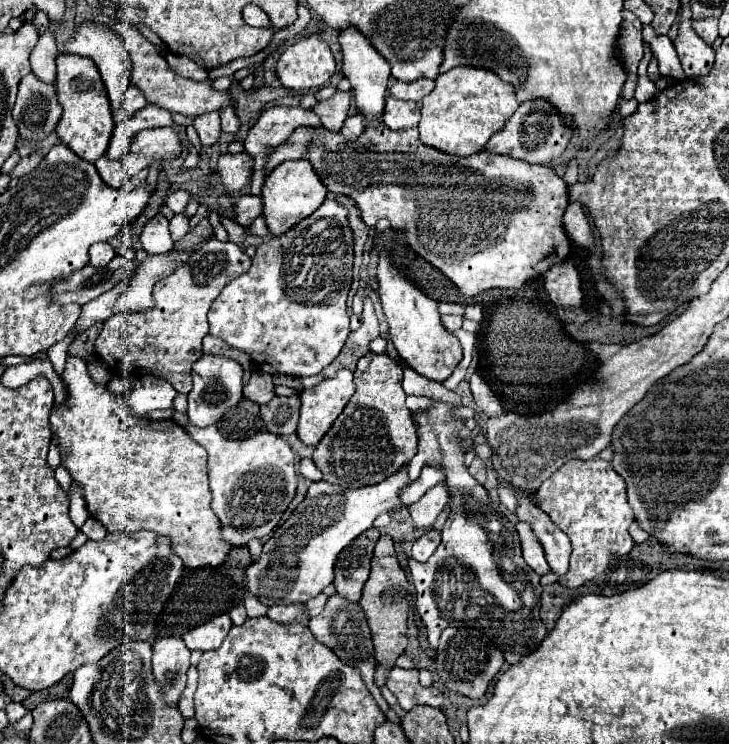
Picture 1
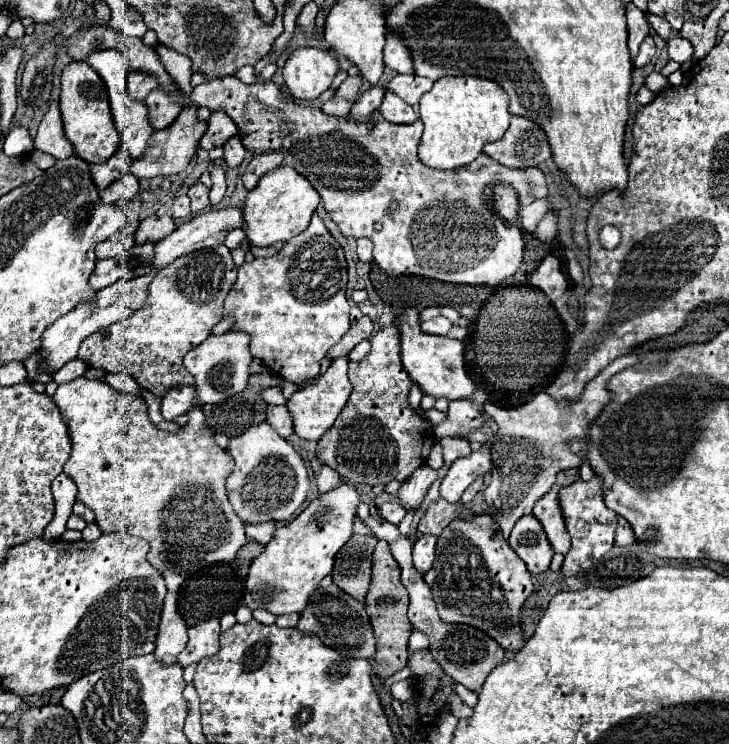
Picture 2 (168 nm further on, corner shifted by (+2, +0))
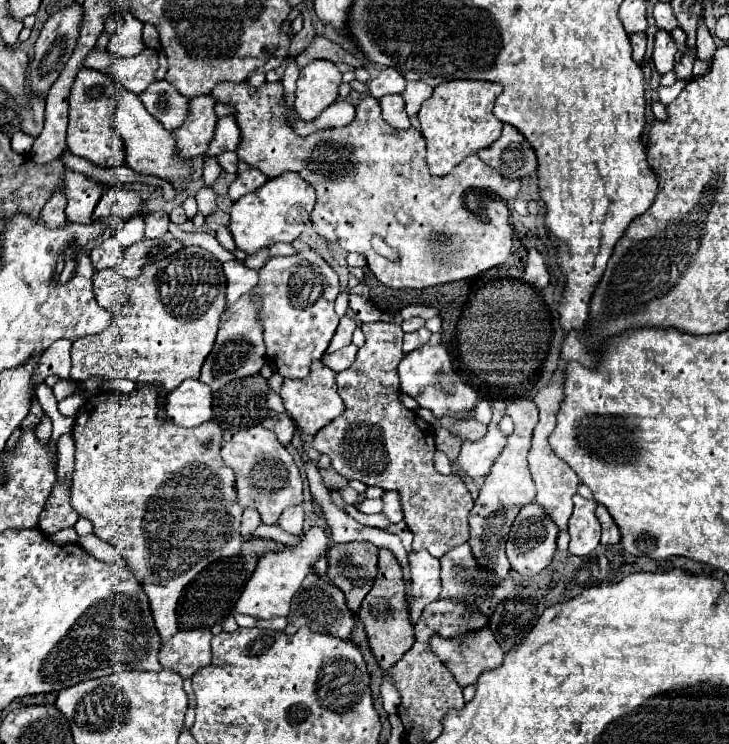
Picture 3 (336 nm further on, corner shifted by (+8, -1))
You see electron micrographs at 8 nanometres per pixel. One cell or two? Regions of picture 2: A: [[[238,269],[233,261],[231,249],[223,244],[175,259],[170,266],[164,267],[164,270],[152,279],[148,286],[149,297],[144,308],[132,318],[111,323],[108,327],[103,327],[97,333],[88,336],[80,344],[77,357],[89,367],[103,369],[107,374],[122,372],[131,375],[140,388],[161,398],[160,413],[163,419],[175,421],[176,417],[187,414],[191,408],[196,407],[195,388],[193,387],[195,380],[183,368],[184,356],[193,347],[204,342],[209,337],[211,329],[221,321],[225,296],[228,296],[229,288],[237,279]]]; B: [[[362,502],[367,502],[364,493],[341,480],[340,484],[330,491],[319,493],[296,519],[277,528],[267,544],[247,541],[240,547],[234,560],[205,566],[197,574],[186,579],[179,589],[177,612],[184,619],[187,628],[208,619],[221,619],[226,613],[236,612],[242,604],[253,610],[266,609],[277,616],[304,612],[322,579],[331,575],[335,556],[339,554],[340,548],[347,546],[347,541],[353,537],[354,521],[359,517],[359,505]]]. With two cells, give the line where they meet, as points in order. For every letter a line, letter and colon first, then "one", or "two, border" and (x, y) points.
A: two, border (192, 386), (172, 385), (162, 398)
B: two, border (265, 544), (248, 567), (244, 579), (243, 603)

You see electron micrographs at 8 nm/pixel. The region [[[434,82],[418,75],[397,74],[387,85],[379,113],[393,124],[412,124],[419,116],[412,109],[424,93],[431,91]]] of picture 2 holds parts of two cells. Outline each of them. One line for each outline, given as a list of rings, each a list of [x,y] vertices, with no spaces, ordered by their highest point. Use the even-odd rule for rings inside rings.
[[[397,74],[387,85],[387,91],[396,93],[408,105],[419,103],[424,93],[431,91],[434,82],[418,75]]]
[[[390,91],[385,93],[379,113],[386,121],[393,124],[412,124],[419,120],[419,116],[414,112],[412,106]]]

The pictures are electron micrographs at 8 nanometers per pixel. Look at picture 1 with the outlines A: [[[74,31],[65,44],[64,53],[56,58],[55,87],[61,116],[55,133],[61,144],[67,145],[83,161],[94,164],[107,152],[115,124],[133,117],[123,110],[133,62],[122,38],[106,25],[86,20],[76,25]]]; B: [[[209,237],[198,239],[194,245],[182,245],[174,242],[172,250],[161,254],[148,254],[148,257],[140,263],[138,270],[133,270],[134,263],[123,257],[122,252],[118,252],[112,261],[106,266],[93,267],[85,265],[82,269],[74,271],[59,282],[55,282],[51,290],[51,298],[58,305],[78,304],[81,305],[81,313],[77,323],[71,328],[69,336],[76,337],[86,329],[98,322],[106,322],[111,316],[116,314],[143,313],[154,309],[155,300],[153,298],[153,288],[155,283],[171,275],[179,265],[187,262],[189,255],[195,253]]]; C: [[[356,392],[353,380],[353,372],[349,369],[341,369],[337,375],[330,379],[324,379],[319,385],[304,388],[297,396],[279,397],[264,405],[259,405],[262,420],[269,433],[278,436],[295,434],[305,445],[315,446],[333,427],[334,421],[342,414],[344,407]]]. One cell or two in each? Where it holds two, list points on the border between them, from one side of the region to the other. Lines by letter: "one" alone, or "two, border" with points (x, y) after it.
A: two, border (64, 53), (86, 56), (95, 64), (110, 101), (115, 123)
B: two, border (134, 272), (107, 290), (81, 306)
C: two, border (298, 395), (300, 405), (295, 433)

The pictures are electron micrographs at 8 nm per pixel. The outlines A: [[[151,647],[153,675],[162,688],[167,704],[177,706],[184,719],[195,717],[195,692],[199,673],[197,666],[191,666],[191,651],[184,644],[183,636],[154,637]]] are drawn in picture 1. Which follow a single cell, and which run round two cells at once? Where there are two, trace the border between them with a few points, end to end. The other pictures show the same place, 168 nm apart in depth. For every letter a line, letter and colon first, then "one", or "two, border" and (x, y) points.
A: two, border (190, 665), (186, 671), (186, 682), (180, 693), (177, 705)

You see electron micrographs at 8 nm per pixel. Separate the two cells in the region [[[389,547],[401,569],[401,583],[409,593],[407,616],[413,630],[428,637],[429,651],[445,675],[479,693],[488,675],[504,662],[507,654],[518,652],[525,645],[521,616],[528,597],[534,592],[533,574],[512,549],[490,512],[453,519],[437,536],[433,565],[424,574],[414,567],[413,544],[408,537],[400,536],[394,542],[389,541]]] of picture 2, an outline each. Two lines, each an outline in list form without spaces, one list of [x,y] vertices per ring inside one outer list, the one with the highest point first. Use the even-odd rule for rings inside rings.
[[[488,513],[458,517],[437,536],[433,565],[423,574],[432,590],[437,615],[445,623],[470,625],[494,639],[507,654],[525,645],[522,610],[534,592],[533,574]]]
[[[400,536],[394,542],[389,541],[389,547],[401,569],[401,583],[409,593],[409,607],[407,610],[408,620],[413,630],[421,631],[429,639],[429,651],[445,675],[449,675],[455,683],[462,684],[466,689],[474,693],[479,693],[486,682],[486,678],[501,665],[507,657],[505,649],[501,649],[494,639],[485,635],[484,631],[470,627],[470,625],[460,625],[445,623],[437,615],[437,610],[433,602],[432,590],[424,584],[423,574],[414,567],[411,551],[413,544],[408,537]]]

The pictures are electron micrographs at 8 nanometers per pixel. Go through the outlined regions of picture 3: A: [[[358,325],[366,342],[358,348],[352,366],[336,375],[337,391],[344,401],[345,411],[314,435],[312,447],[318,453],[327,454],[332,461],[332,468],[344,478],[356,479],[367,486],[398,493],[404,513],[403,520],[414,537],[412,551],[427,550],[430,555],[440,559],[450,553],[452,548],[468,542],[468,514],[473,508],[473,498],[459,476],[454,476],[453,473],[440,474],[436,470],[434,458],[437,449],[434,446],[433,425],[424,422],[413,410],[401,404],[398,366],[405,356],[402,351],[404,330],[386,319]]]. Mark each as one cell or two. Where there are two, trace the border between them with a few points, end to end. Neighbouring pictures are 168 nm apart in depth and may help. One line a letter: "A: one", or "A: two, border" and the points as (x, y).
A: one

